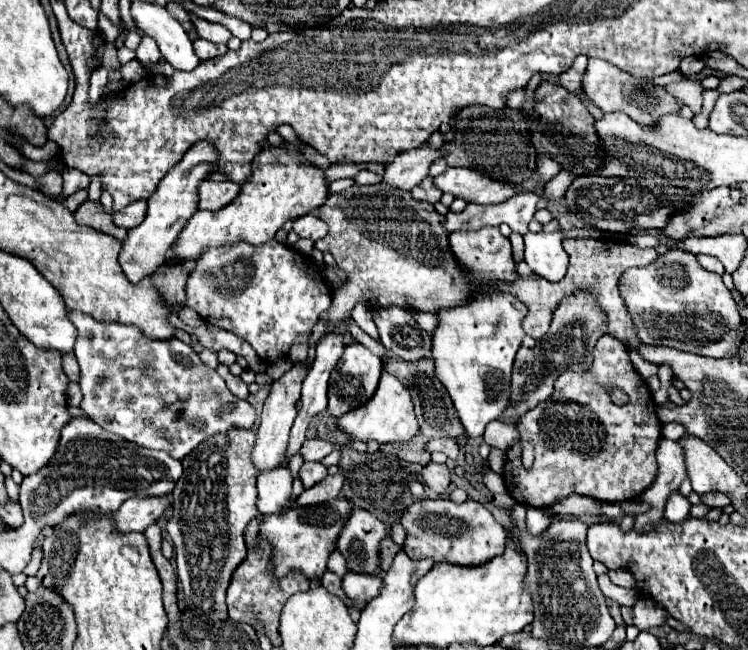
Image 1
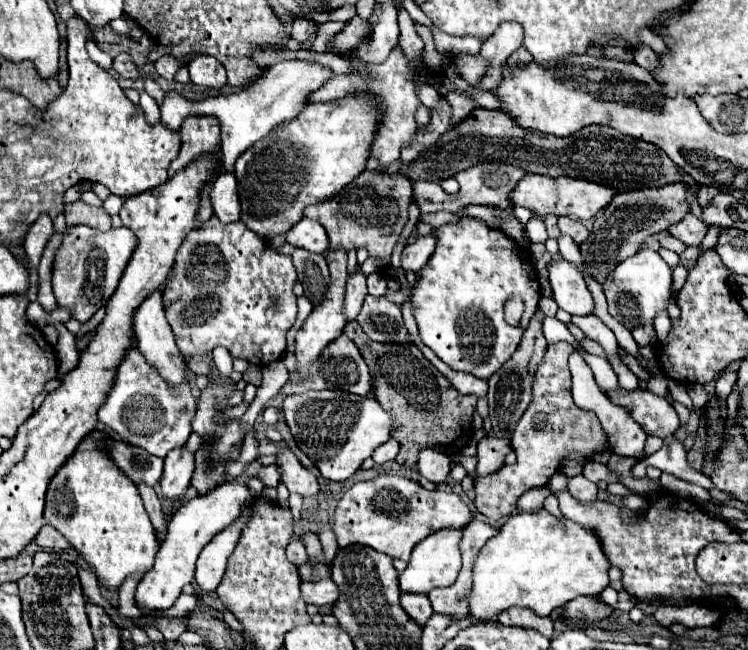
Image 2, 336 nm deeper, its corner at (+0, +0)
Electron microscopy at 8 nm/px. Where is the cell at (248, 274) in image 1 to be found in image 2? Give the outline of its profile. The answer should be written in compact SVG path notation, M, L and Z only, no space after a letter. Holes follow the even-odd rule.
M216 216L210 222L194 228L182 242L172 276L168 278L162 302L166 320L174 332L176 344L188 358L188 366L194 374L210 374L210 354L216 346L224 346L232 358L250 360L250 364L266 366L286 352L286 332L296 320L296 296L292 292L296 284L296 268L292 256L280 254L272 244L264 242L244 222L222 224Z

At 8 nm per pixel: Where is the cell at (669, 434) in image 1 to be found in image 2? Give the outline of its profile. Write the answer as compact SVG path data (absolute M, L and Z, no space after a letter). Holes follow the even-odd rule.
M674 436L664 438L664 444L662 444L662 448L660 448L656 454L652 454L652 456L648 456L648 458L636 463L632 467L633 476L635 478L645 477L646 468L649 465L660 468L662 472L674 474L674 476L678 476L680 480L686 480L686 482L692 482L692 484L700 484L700 486L704 486L706 490L712 490L712 488L714 488L712 480L710 480L706 474L696 472L694 468L688 466L684 444L678 442Z

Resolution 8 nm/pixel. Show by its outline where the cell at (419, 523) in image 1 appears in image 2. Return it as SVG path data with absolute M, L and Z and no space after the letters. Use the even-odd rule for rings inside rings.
M380 474L372 480L354 484L344 498L338 502L334 514L334 534L338 538L338 546L364 544L378 552L384 552L392 558L410 560L412 548L442 528L462 528L472 520L472 512L460 500L458 494L442 492L442 490L424 490L418 482L408 480L404 476Z

